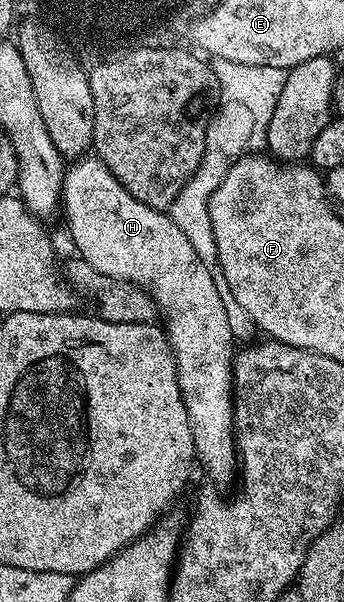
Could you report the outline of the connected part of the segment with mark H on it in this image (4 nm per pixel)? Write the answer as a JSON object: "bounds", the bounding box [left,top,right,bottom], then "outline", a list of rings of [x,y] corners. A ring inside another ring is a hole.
{"bounds":[61,158,237,484],"outline":[[[79,158],[74,162],[68,163],[63,173],[61,216],[67,219],[67,232],[71,235],[71,240],[75,243],[76,250],[79,251],[76,252],[78,259],[89,262],[89,266],[93,266],[93,270],[97,270],[102,276],[125,280],[127,283],[133,284],[135,287],[145,290],[151,295],[151,300],[155,303],[158,315],[165,325],[167,340],[171,344],[171,353],[175,355],[179,389],[181,390],[183,405],[189,414],[189,426],[193,430],[193,446],[195,447],[195,455],[198,463],[200,465],[203,463],[204,470],[207,471],[213,479],[220,480],[221,483],[227,484],[234,476],[235,479],[237,476],[235,402],[233,399],[233,361],[237,351],[237,338],[231,333],[229,314],[225,314],[225,302],[221,302],[221,294],[217,294],[217,286],[213,286],[213,274],[209,274],[209,270],[205,270],[205,262],[201,262],[201,258],[197,258],[197,250],[193,250],[193,246],[189,243],[189,238],[185,238],[185,233],[171,221],[170,215],[168,215],[166,211],[145,206],[145,202],[137,202],[137,198],[133,198],[133,194],[129,194],[125,190],[125,186],[121,186],[121,182],[117,182],[117,178],[113,178],[113,174],[104,166],[102,160],[98,158],[87,159],[88,158]]]}

